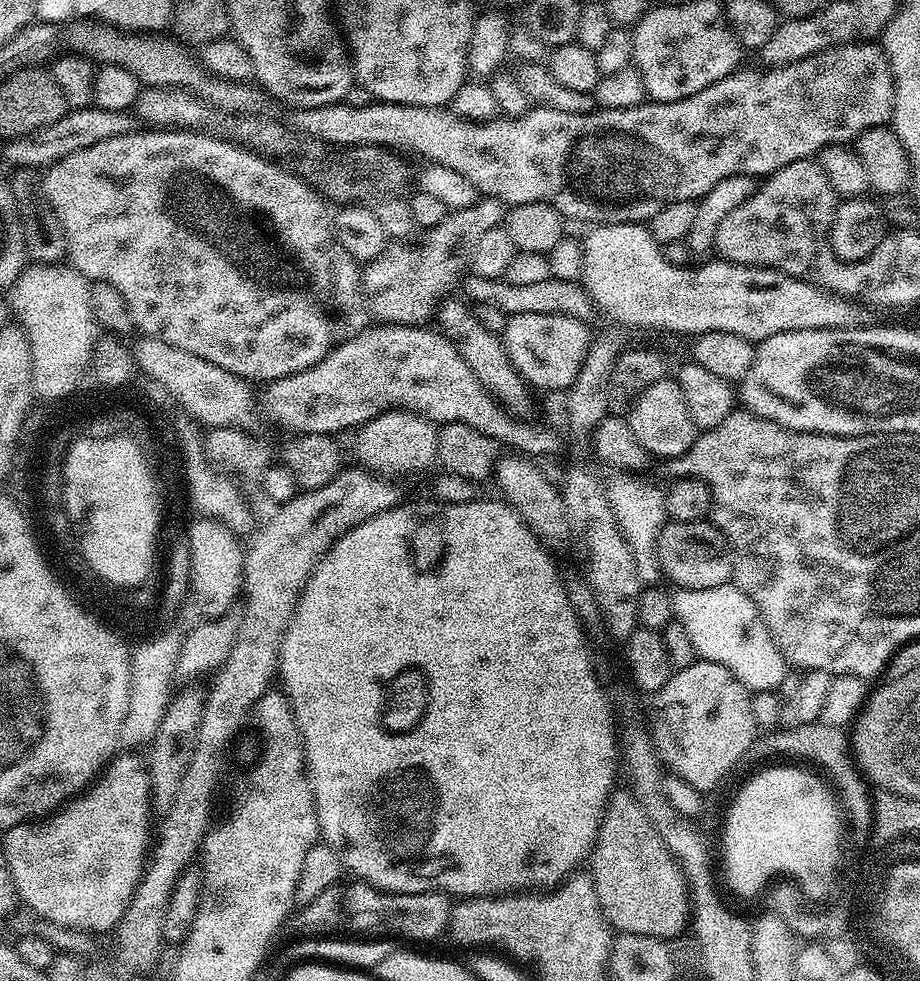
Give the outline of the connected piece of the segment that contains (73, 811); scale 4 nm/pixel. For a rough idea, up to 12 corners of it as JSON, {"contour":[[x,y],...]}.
{"contour":[[117,755],[3,833],[23,907],[111,933],[150,856],[149,769]]}

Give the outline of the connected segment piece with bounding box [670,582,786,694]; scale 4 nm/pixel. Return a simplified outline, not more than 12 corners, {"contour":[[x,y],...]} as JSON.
{"contour":[[735,583],[671,593],[697,657],[749,693],[786,665]]}

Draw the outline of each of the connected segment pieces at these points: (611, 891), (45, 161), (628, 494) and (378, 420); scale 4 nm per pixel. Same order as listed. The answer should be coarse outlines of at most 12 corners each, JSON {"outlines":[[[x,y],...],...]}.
{"outlines":[[[631,792],[608,797],[590,875],[617,933],[668,942],[688,883]],[[73,108],[7,141],[13,169],[47,170],[94,142],[137,131],[131,111]],[[632,474],[607,481],[641,585],[661,579],[664,492]],[[393,410],[361,424],[359,467],[389,478],[437,463],[438,428]]]}

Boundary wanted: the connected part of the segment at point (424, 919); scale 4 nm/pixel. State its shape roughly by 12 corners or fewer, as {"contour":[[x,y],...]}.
{"contour":[[344,888],[349,921],[393,937],[436,940],[453,901],[442,892]]}

